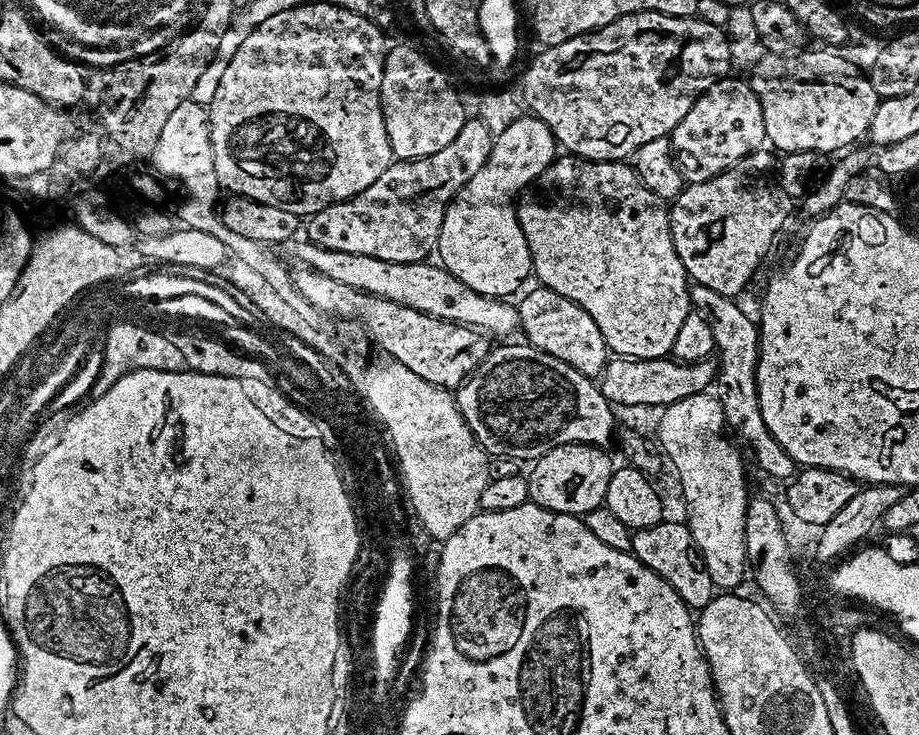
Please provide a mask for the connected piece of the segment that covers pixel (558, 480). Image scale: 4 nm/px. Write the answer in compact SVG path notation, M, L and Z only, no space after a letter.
M563 444L550 450L531 465L528 477L528 499L552 512L583 517L585 512L601 507L614 463L605 449L591 444Z

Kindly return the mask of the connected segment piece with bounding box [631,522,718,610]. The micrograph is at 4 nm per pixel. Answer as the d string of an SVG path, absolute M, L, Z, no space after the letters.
M661 522L639 529L632 537L631 553L650 570L654 570L654 574L661 576L684 599L689 609L704 608L711 602L712 597L717 595L718 589L712 583L710 570L706 570L706 562L687 524Z

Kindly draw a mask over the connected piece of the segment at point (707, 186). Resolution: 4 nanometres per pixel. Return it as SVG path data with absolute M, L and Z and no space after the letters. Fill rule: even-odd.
M764 151L751 152L732 168L727 168L714 178L697 184L685 183L684 189L671 201L668 210L674 250L685 272L695 283L723 296L739 297L739 292L751 282L752 275L759 270L772 239L779 234L780 227L788 216L789 201L785 197L783 185L780 184L777 157L772 157L771 151Z

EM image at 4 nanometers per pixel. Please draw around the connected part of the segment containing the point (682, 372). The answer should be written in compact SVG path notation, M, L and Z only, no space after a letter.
M627 358L609 359L599 377L600 392L611 405L626 406L673 404L682 398L690 398L690 394L708 392L713 387L718 367L715 359L695 360L685 364L675 358L658 360L629 360Z

